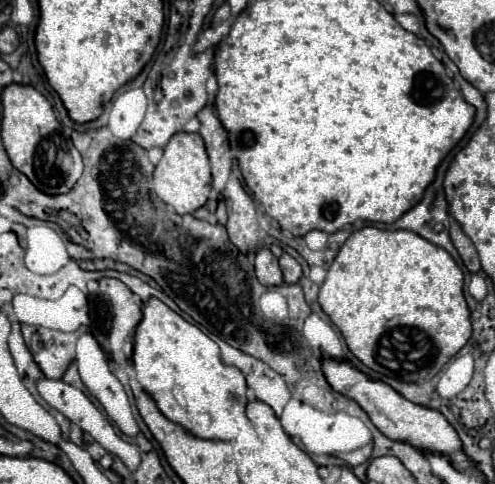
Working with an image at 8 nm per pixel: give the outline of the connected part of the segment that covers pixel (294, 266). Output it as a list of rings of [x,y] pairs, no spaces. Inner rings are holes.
[[[283,253],[279,257],[279,267],[283,271],[283,281],[285,283],[297,283],[301,279],[301,265],[289,253]]]

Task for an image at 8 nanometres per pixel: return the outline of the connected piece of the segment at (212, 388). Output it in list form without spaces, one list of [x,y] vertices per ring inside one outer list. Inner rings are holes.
[[[149,297],[147,303],[143,303],[143,317],[135,329],[135,341],[133,341],[133,367],[135,367],[135,373],[137,373],[137,381],[141,385],[141,389],[145,389],[157,403],[159,411],[173,423],[179,423],[181,427],[185,427],[187,431],[191,431],[193,435],[201,437],[201,439],[219,439],[219,441],[237,441],[239,445],[243,445],[245,449],[255,449],[257,445],[257,435],[255,435],[255,429],[251,425],[251,421],[247,419],[245,415],[245,405],[247,405],[247,383],[245,383],[245,377],[243,373],[237,369],[237,367],[231,367],[231,365],[225,365],[219,357],[219,345],[215,341],[211,341],[197,325],[193,323],[187,323],[181,315],[177,315],[173,309],[169,309],[165,303],[161,303],[157,297]]]

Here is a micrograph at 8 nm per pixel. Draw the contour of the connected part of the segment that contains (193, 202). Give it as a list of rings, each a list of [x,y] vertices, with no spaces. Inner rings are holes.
[[[175,133],[163,149],[161,161],[155,165],[153,171],[153,191],[155,195],[171,205],[179,215],[193,213],[205,205],[209,191],[212,189],[211,169],[209,157],[199,133]]]

